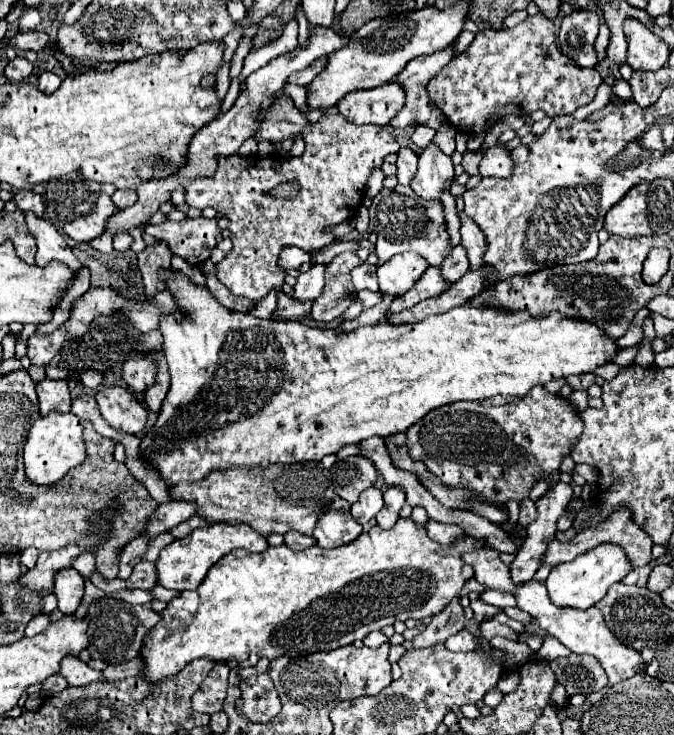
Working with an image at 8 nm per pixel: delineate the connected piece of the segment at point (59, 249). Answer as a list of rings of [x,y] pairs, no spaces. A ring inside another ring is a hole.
[[[26,213],[26,223],[38,243],[36,265],[46,267],[50,261],[60,261],[68,269],[72,269],[72,273],[78,273],[82,269],[82,263],[76,259],[68,243],[64,243],[64,237],[56,231],[56,227],[48,219],[40,219],[36,215]]]

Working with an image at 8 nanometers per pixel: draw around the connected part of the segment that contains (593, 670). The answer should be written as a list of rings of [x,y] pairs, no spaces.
[[[592,655],[558,657],[550,663],[558,683],[564,685],[568,695],[588,695],[600,691],[606,685],[606,673]]]

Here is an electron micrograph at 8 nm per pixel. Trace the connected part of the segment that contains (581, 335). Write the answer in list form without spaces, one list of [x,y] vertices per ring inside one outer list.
[[[158,269],[158,277],[160,277],[160,281],[164,281],[166,289],[170,293],[174,293],[174,297],[178,297],[176,305],[178,305],[178,309],[182,309],[182,319],[178,321],[174,315],[162,315],[160,317],[160,331],[164,335],[164,355],[166,355],[166,361],[170,367],[172,383],[170,383],[168,397],[162,405],[162,411],[160,411],[156,425],[152,427],[152,431],[148,435],[142,437],[140,455],[144,459],[152,461],[152,465],[160,471],[160,475],[164,477],[164,481],[168,485],[184,483],[184,481],[200,481],[214,469],[224,471],[228,467],[242,467],[242,465],[268,467],[272,463],[320,461],[328,453],[338,453],[348,443],[358,443],[358,439],[368,439],[374,435],[386,437],[386,435],[394,435],[394,433],[402,433],[408,427],[412,427],[418,419],[422,419],[422,415],[426,415],[428,411],[442,407],[442,405],[448,405],[448,403],[482,401],[482,399],[496,397],[496,395],[522,397],[532,387],[546,385],[552,379],[560,379],[560,377],[568,377],[568,375],[594,373],[596,367],[612,363],[614,355],[620,351],[616,341],[610,339],[606,335],[606,331],[596,327],[592,321],[566,317],[560,311],[552,311],[548,315],[536,315],[534,317],[528,311],[504,311],[500,307],[486,307],[486,305],[478,307],[472,303],[464,303],[460,307],[454,307],[452,311],[446,311],[440,315],[428,315],[424,321],[418,321],[418,323],[390,325],[390,323],[382,321],[374,327],[360,327],[358,331],[338,335],[338,331],[314,329],[314,327],[308,327],[300,321],[260,319],[260,317],[254,317],[248,313],[242,315],[242,313],[230,311],[224,305],[220,305],[206,287],[194,285],[186,275],[182,275],[174,269]]]

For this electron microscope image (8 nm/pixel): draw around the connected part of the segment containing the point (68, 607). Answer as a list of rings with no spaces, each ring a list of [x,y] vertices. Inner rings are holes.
[[[62,569],[54,581],[54,593],[58,597],[58,609],[64,615],[72,615],[84,597],[84,577],[76,569]]]

